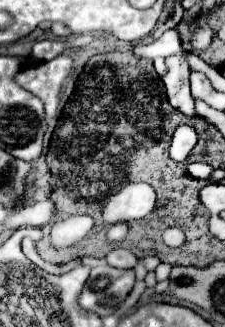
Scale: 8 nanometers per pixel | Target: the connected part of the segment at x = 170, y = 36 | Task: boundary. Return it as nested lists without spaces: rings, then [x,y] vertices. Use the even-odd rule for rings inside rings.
[[[169,29],[165,31],[157,41],[149,43],[149,45],[137,45],[133,47],[133,55],[137,57],[171,57],[182,51],[181,41],[177,29]]]

